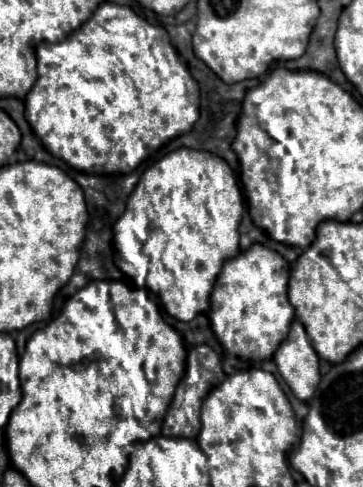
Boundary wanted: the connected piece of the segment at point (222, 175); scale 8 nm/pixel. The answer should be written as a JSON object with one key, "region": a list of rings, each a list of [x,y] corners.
{"region":[[[180,147],[162,157],[142,175],[136,189],[126,201],[126,211],[114,223],[116,266],[134,282],[136,287],[156,293],[166,313],[178,321],[192,321],[198,313],[208,311],[210,291],[216,283],[220,267],[224,265],[226,259],[232,259],[240,253],[238,225],[241,223],[245,204],[238,184],[230,165],[222,157],[212,155],[208,151]]]}

